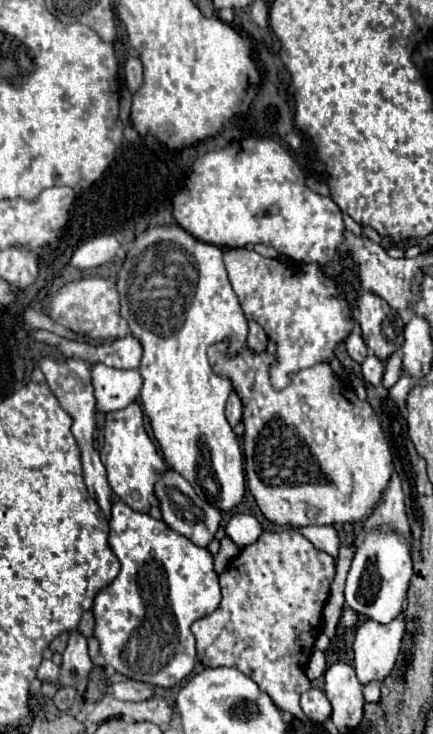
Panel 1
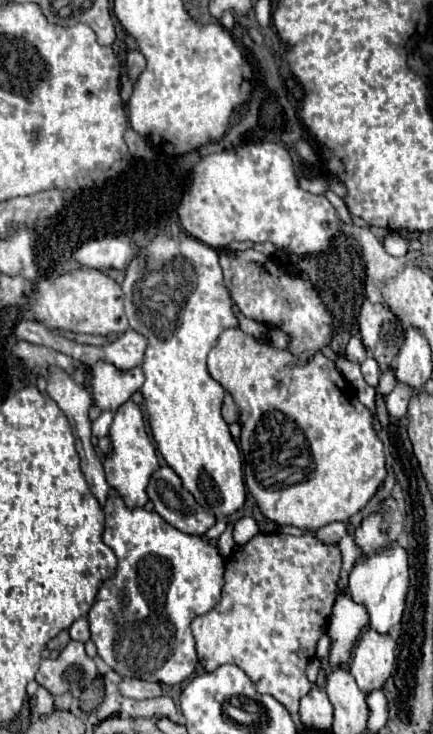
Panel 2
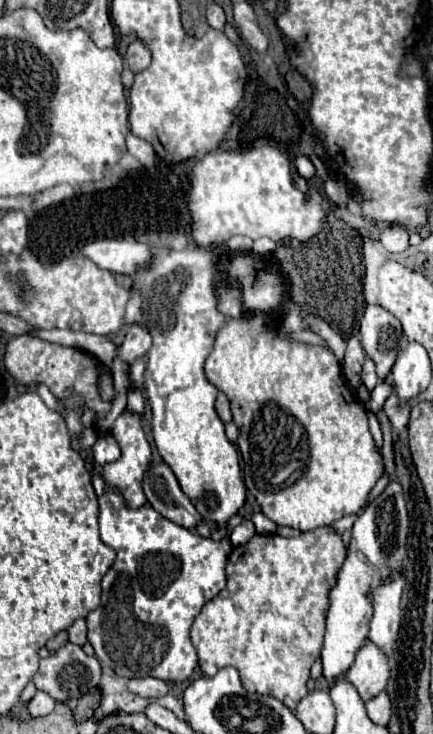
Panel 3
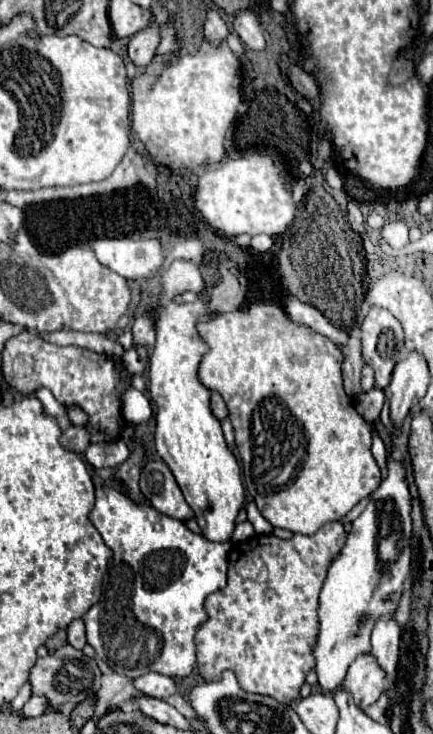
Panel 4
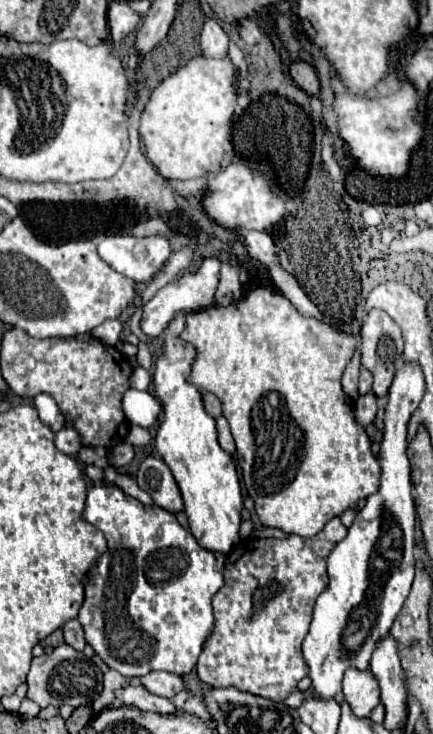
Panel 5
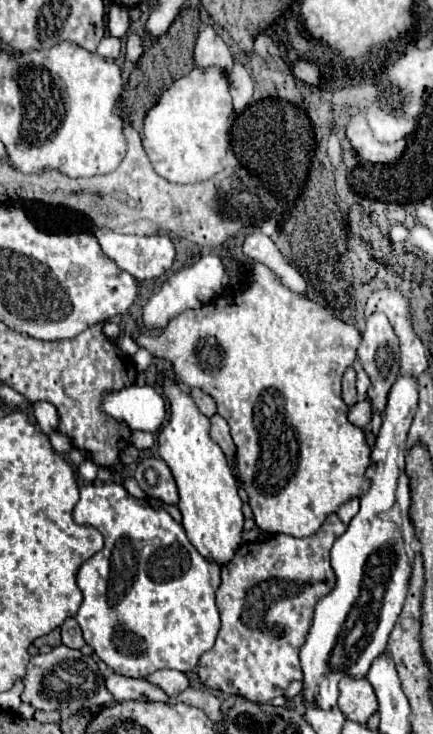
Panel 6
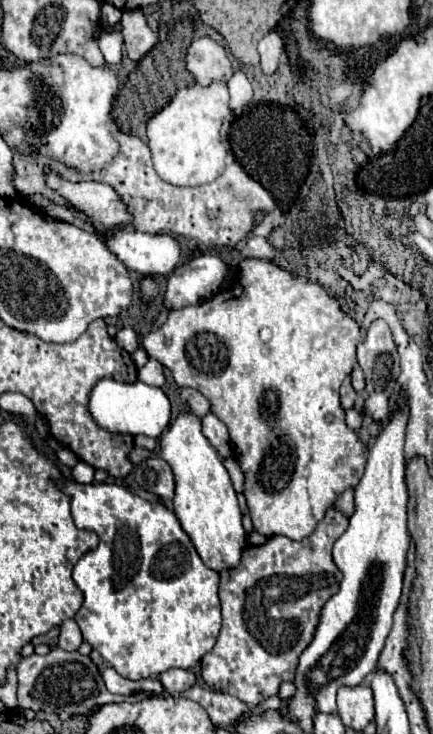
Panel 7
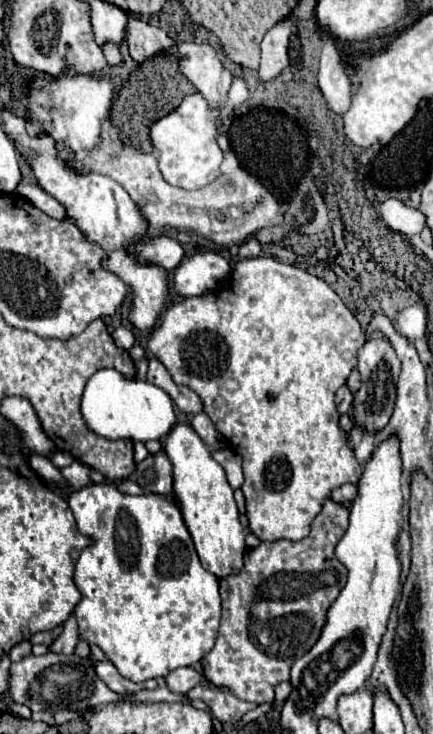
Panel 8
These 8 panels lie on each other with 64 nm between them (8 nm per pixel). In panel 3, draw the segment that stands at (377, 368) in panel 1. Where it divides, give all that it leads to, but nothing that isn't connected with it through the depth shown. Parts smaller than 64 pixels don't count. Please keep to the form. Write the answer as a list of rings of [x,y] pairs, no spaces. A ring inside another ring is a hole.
[[[366,360],[364,362],[364,368],[362,368],[362,382],[366,384],[368,390],[372,390],[376,384],[378,384],[378,376],[376,376],[376,366],[372,364],[372,360]]]

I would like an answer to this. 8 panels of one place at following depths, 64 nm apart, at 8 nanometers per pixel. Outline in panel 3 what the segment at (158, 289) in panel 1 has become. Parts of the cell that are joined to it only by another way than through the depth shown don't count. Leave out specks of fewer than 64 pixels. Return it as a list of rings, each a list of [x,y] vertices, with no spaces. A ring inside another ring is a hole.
[[[190,244],[184,250],[154,252],[150,266],[138,270],[132,276],[130,300],[126,304],[126,322],[146,328],[152,336],[152,348],[146,354],[148,364],[142,386],[152,408],[152,436],[156,450],[172,468],[184,494],[194,502],[204,520],[218,524],[218,530],[212,534],[212,540],[222,540],[228,518],[234,516],[246,500],[246,486],[242,482],[236,446],[226,438],[224,422],[218,418],[214,408],[218,388],[204,374],[204,360],[214,346],[214,336],[226,324],[226,316],[218,310],[214,276],[216,256],[206,248]]]

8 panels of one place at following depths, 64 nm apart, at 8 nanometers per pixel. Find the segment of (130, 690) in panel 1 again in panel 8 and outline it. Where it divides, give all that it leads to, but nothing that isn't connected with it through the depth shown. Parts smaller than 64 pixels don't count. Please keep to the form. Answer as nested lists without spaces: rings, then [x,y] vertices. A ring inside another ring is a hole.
[[[176,668],[168,676],[164,676],[166,686],[174,694],[186,694],[188,690],[192,690],[200,682],[200,678],[202,676],[194,668]]]

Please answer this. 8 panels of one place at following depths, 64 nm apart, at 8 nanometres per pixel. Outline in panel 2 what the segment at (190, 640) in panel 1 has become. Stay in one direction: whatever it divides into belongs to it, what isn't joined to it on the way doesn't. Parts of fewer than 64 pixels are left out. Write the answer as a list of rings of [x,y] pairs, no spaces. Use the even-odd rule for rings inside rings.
[[[120,496],[108,498],[104,512],[104,544],[114,550],[118,558],[118,570],[110,580],[102,584],[96,596],[96,604],[88,614],[90,632],[98,654],[120,676],[170,686],[180,684],[194,672],[198,662],[190,622],[196,616],[210,612],[218,604],[224,576],[224,560],[212,544],[206,544],[198,536],[190,536],[172,528],[156,512],[148,512],[144,508],[128,508]]]

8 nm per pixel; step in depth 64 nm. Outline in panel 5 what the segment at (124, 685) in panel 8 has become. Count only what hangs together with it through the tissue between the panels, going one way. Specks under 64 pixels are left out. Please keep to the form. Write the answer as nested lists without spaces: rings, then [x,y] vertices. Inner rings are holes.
[[[134,684],[128,688],[120,688],[116,692],[116,698],[120,698],[126,706],[136,706],[144,712],[156,712],[156,714],[176,714],[176,706],[162,696],[150,694],[144,686]]]

